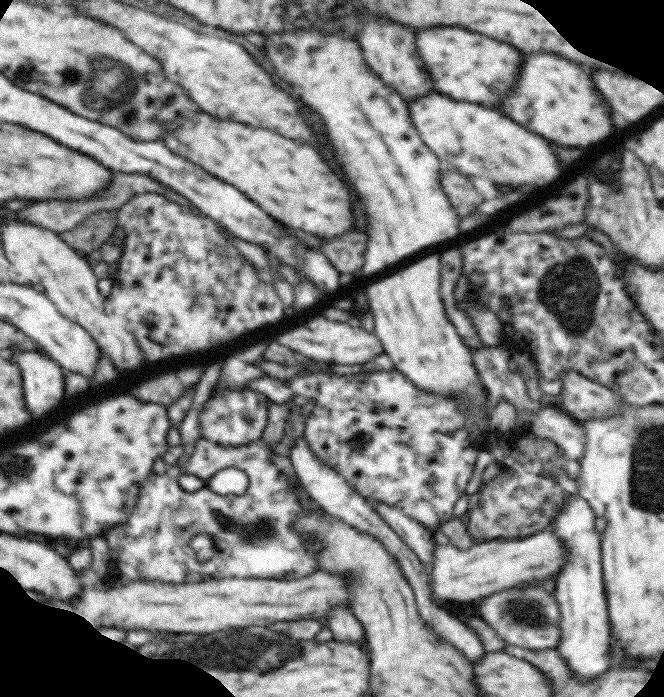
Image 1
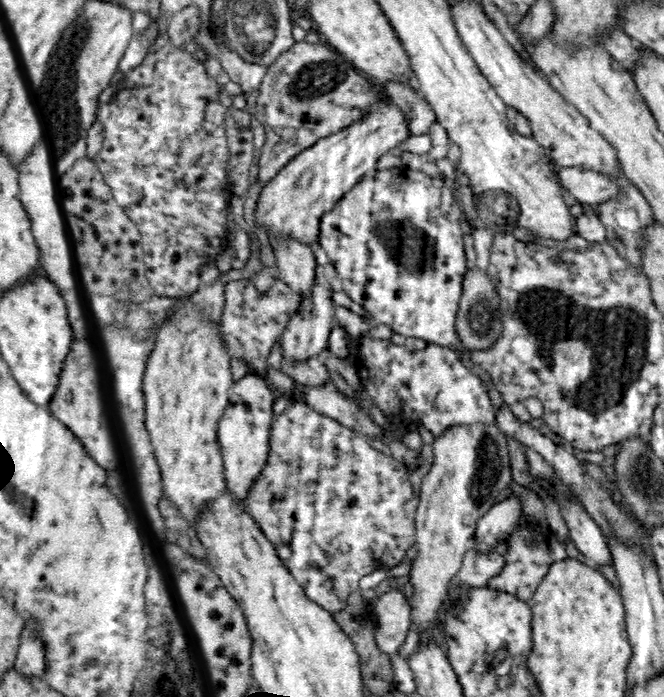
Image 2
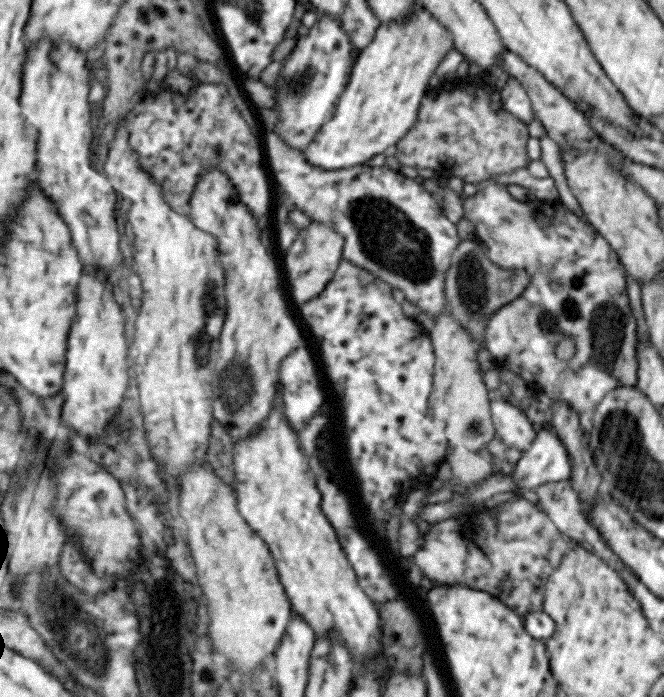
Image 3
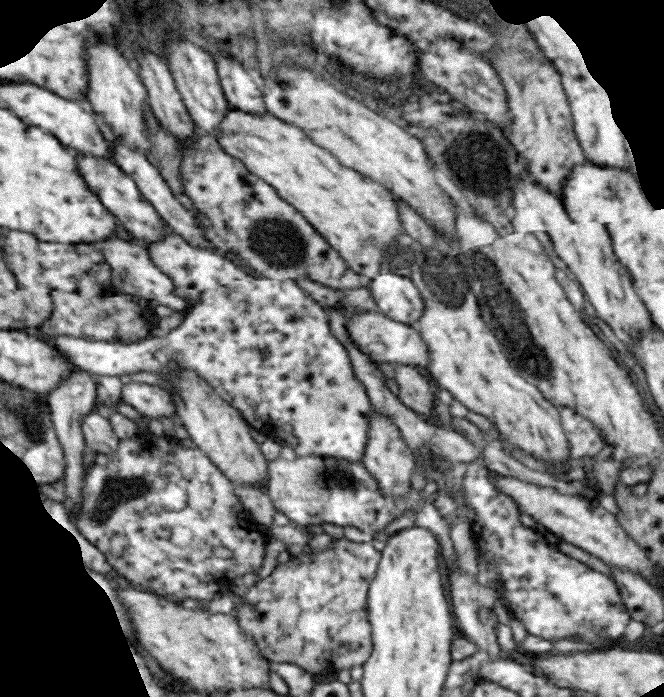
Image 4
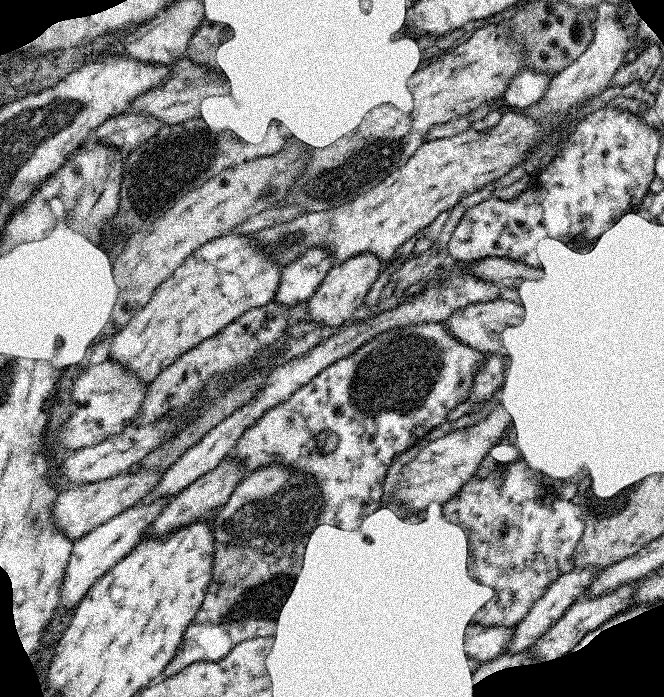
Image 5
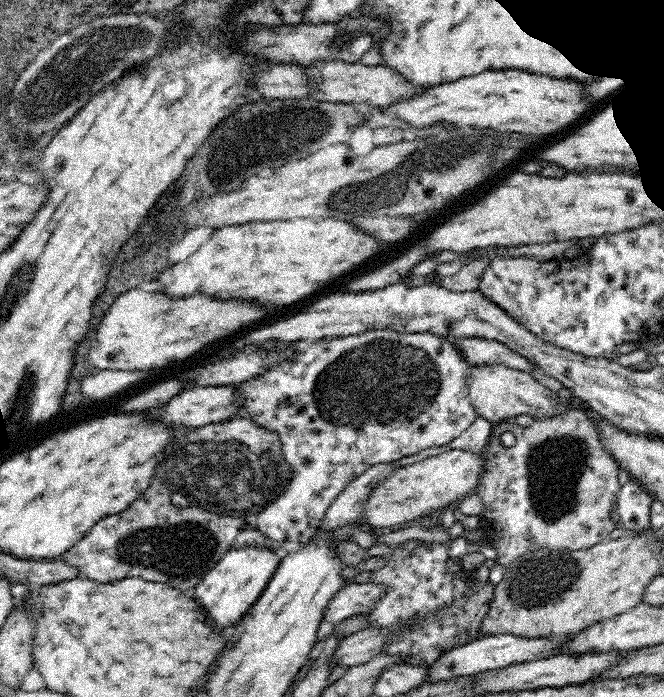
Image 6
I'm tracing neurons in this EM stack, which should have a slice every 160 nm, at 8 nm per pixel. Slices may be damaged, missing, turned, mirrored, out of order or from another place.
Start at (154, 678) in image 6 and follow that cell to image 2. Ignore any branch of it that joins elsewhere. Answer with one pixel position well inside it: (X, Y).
(580, 658)

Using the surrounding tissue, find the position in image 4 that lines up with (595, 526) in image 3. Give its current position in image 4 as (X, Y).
(7, 334)

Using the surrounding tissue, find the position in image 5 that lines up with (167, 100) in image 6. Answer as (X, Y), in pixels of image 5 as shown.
(79, 173)

